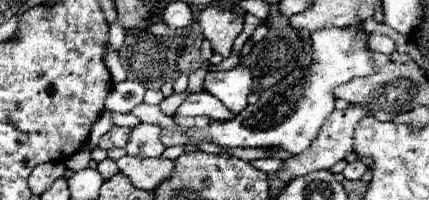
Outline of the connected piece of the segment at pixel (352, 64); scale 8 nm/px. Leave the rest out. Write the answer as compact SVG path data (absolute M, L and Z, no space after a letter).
M318 29L314 31L312 37L312 47L314 47L314 63L308 69L296 69L292 71L292 75L288 75L288 79L280 81L274 89L268 89L260 95L258 103L248 105L244 111L240 111L236 115L236 119L230 119L228 123L212 123L212 127L208 127L208 131L204 131L204 135L196 135L192 131L182 131L186 133L192 141L204 141L204 143L214 143L220 147L274 147L280 145L282 149L290 151L292 155L298 155L302 151L306 151L320 125L326 121L326 117L334 111L334 87L348 83L352 77L360 77L360 75L370 75L372 71L376 71L376 67L372 67L372 59L370 59L370 47L368 47L368 33L354 33L352 29Z

